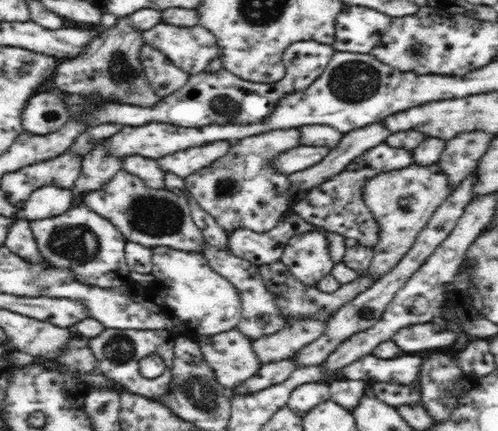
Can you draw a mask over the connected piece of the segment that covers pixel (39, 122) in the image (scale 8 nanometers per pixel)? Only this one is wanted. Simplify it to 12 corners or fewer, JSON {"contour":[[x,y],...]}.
{"contour":[[38,90],[21,112],[22,131],[47,135],[69,121],[58,92]]}

